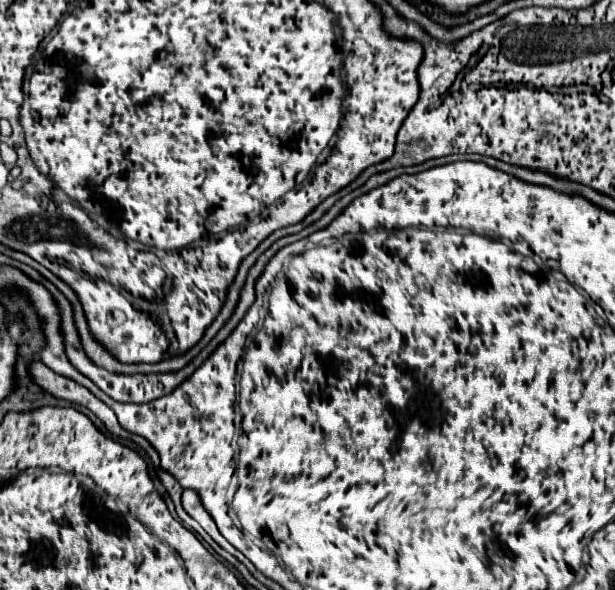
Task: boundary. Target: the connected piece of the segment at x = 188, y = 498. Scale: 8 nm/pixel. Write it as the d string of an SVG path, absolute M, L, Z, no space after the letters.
M185 489L185 491L183 491L183 509L185 509L195 521L199 521L199 525L201 525L223 549L227 549L227 543L229 543L229 541L219 533L213 517L207 513L207 509L205 509L203 503L201 503L201 497L199 497L193 489Z

